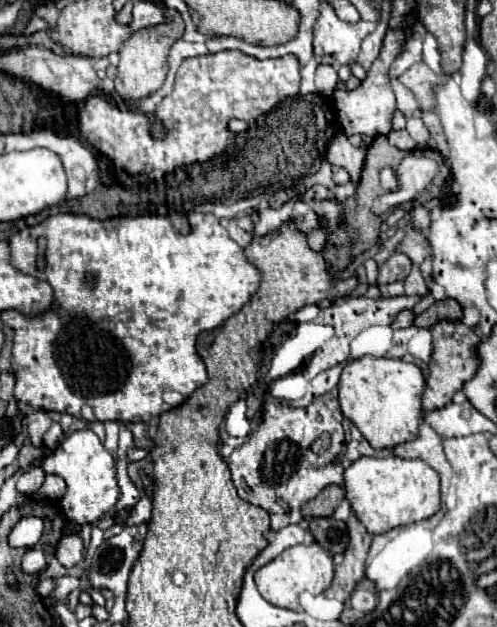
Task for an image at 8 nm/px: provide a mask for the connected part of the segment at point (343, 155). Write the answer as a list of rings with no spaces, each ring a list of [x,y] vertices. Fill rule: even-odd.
[[[337,133],[329,143],[327,161],[331,165],[345,167],[349,171],[349,175],[351,175],[351,181],[359,181],[363,161],[365,161],[365,149],[353,147],[343,133]]]

